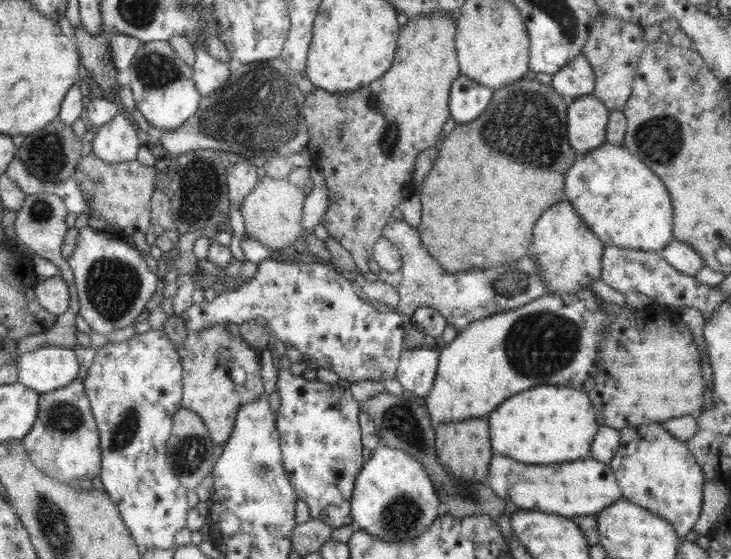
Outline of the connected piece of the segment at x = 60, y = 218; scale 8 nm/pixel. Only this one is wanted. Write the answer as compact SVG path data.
M38 193L26 195L22 208L17 211L14 228L20 243L27 246L32 252L34 251L32 255L41 256L53 262L56 266L59 266L59 271L61 272L59 275L64 278L68 286L70 286L70 296L76 296L76 290L74 290L74 277L70 272L70 265L67 259L61 255L64 238L69 230L65 222L68 212L69 210L64 204L64 201L55 194Z

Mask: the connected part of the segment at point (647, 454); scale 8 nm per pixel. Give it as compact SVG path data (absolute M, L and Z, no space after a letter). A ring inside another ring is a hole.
M645 422L619 430L621 439L609 465L622 496L667 520L679 540L693 530L703 503L705 476L684 440L672 436L661 422Z

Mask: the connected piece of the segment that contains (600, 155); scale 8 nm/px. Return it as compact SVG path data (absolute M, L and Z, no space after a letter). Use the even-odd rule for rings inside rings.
M606 143L580 156L565 174L565 200L578 213L588 227L605 246L619 246L641 251L661 251L673 238L674 213L669 192L650 168L634 157L622 145Z

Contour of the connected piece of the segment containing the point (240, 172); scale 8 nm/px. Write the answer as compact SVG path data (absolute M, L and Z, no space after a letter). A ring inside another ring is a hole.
M240 160L228 170L228 198L232 206L240 209L242 201L259 181L258 172L254 164Z

